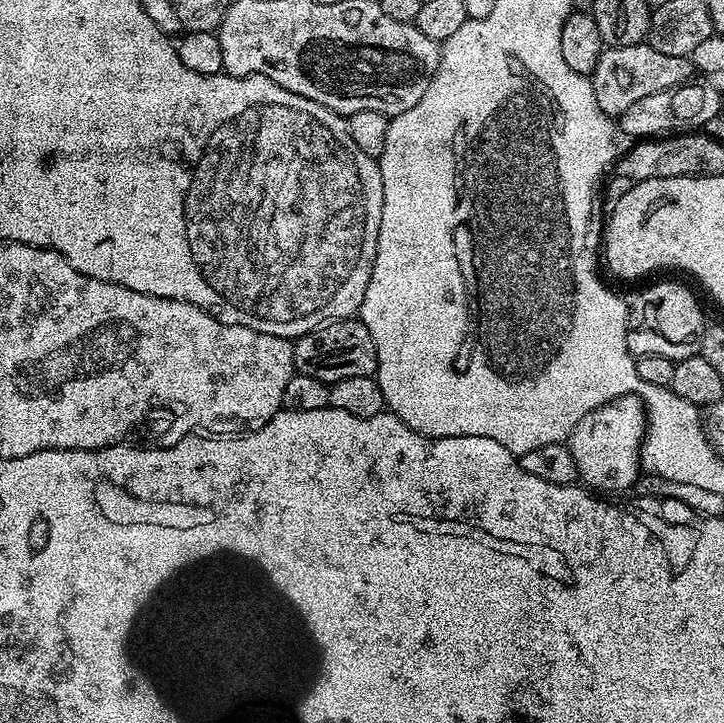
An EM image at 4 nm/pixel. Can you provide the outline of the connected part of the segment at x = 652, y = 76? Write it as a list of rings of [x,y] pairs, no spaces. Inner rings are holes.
[[[645,42],[634,46],[605,47],[590,79],[594,86],[594,98],[598,98],[598,106],[602,106],[607,116],[619,118],[627,108],[634,106],[634,102],[642,102],[642,98],[650,94],[689,83],[693,76],[694,69],[689,57],[661,54]]]

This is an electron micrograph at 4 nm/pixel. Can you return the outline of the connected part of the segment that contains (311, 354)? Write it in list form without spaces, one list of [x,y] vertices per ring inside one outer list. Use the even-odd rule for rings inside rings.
[[[358,318],[329,320],[305,336],[295,337],[292,349],[296,372],[310,374],[329,386],[342,378],[373,375],[378,366],[378,350],[374,346],[374,338],[370,338],[370,330],[366,330]]]

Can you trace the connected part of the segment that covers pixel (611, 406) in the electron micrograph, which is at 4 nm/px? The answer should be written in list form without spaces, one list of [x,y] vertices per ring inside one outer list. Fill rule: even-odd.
[[[620,396],[595,408],[572,431],[566,443],[574,454],[574,462],[580,471],[580,480],[589,489],[600,494],[624,492],[635,485],[641,475],[640,448],[644,445],[646,413],[639,396]]]

